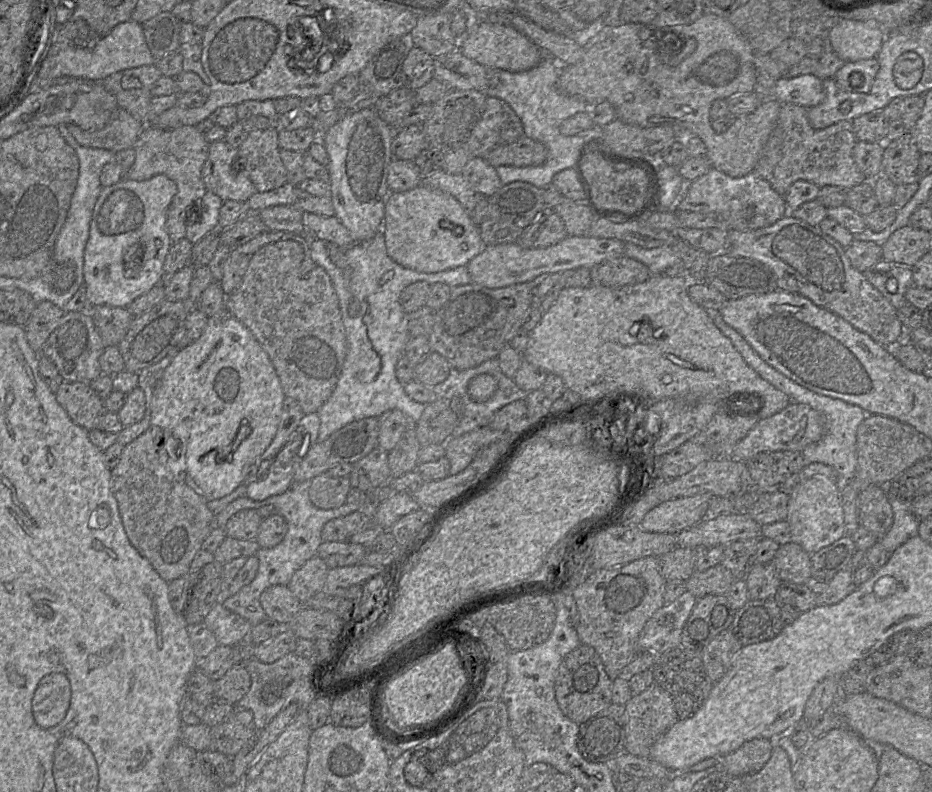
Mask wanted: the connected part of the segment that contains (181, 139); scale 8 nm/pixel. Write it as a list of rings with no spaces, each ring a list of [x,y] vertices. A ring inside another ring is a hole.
[[[146,125],[133,146],[136,156],[128,169],[129,179],[143,181],[163,174],[177,185],[177,193],[169,204],[166,219],[166,231],[172,243],[185,238],[188,215],[192,213],[192,208],[197,206],[197,203],[200,207],[200,200],[208,191],[202,178],[202,168],[208,157],[209,145],[196,126],[163,129]]]

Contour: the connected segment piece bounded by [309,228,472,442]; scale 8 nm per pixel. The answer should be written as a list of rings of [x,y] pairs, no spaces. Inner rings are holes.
[[[382,228],[366,241],[355,242],[343,248],[348,263],[346,268],[337,267],[331,260],[327,241],[309,238],[311,257],[316,265],[325,269],[339,299],[344,323],[347,353],[337,385],[318,410],[320,429],[318,442],[326,440],[345,425],[368,417],[379,417],[388,410],[400,410],[406,417],[418,421],[426,404],[411,399],[395,375],[396,364],[404,354],[410,335],[407,330],[407,313],[400,303],[404,288],[417,281],[445,283],[450,287],[472,283],[466,266],[449,270],[423,273],[405,268],[387,254]]]

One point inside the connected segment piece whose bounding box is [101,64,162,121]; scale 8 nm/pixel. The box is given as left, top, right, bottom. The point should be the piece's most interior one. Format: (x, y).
(131, 87)

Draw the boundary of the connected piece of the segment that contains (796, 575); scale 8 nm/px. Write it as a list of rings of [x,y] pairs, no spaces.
[[[792,541],[780,545],[772,563],[782,582],[806,585],[812,576],[811,554]]]

